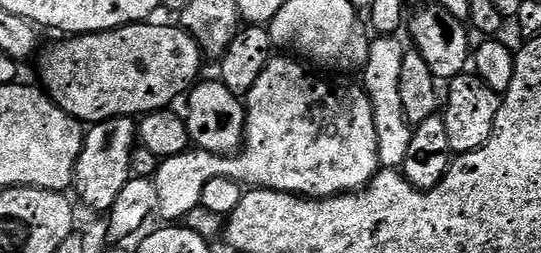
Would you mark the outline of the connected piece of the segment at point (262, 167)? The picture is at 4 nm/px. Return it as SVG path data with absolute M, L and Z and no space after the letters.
M274 57L259 81L244 96L245 141L234 155L216 155L210 151L190 149L170 159L160 160L155 176L158 187L159 215L165 221L181 221L191 209L201 206L203 185L215 177L227 177L249 189L266 187L272 191L286 191L303 195L307 199L330 199L358 191L382 170L381 146L383 140L375 129L375 113L364 86L332 83L329 79L316 79L304 62L293 57Z

